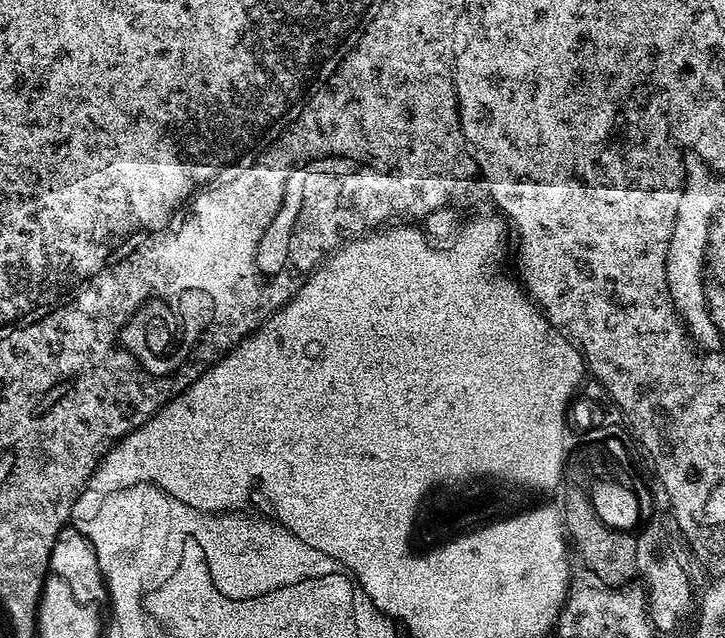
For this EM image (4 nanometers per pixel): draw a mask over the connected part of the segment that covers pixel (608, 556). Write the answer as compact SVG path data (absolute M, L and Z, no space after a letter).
M575 476L570 480L573 500L566 504L566 512L572 515L572 528L570 524L570 536L580 547L580 552L584 556L589 556L588 568L593 572L591 575L597 581L613 586L624 586L637 579L636 554L634 551L634 540L631 535L632 527L626 526L626 534L622 532L612 532L608 526L602 522L600 512L594 504L592 498L592 482L588 478L581 479Z

